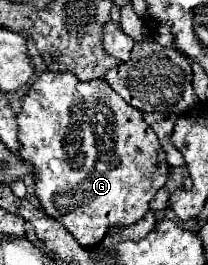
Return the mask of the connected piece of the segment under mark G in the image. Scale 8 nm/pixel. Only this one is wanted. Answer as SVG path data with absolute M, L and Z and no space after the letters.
M44 71L28 89L28 95L22 101L22 111L18 113L18 141L20 141L20 159L32 165L32 175L34 175L34 195L38 197L42 209L56 221L60 221L68 231L78 241L80 246L84 248L93 248L101 240L104 235L112 229L112 227L128 227L132 223L136 223L138 219L142 219L148 213L148 203L150 199L156 195L156 191L160 187L164 187L170 167L166 163L166 155L156 139L156 133L152 131L152 127L148 127L148 123L142 119L142 113L124 103L124 99L120 99L120 95L104 81L104 79L92 79L92 81L78 81L72 73L52 73L52 71Z

